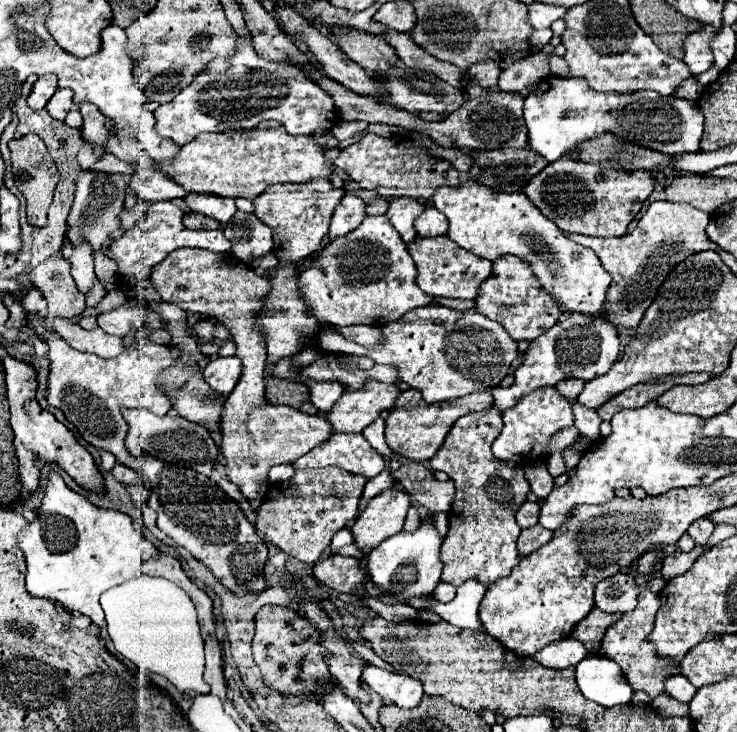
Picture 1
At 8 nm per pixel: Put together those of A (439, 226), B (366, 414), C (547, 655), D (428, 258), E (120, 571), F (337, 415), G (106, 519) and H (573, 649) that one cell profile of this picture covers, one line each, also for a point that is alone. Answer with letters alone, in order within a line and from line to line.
A
B F
C H
D
E G

